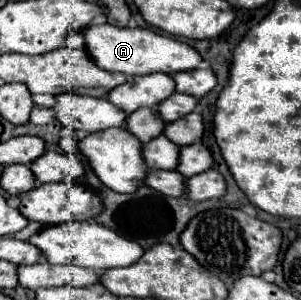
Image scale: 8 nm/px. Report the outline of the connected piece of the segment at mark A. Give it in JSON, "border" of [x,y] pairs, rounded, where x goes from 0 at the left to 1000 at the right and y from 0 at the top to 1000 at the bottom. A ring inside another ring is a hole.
{"border":[[[342,77],[342,83],[302,83],[276,103],[289,137],[289,170],[302,197],[322,210],[322,223],[375,243],[409,243],[422,253],[495,250],[495,243],[595,243],[595,237],[641,237],[674,223],[674,197],[635,150],[588,137],[575,123],[515,110],[482,90],[449,97],[395,97],[382,83]]]}

